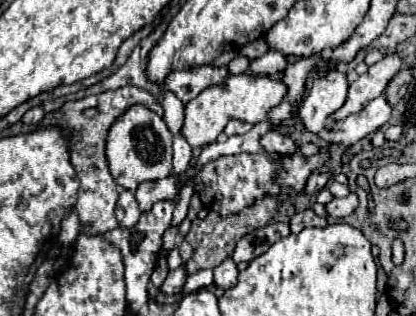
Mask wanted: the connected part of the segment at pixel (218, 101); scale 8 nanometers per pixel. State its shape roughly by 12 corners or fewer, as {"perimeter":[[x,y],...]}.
{"perimeter":[[231,75],[185,105],[181,135],[197,151],[229,119],[267,121],[287,87]]}

